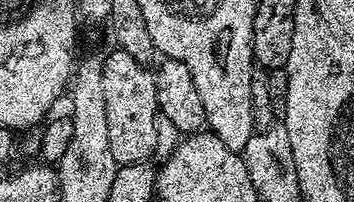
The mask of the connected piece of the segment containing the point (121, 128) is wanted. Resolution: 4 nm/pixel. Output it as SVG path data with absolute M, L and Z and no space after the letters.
M113 48L111 52L109 57L103 58L102 67L102 96L106 98L106 132L110 139L110 155L114 155L117 166L147 161L156 152L156 78L145 62L126 55L126 51Z

